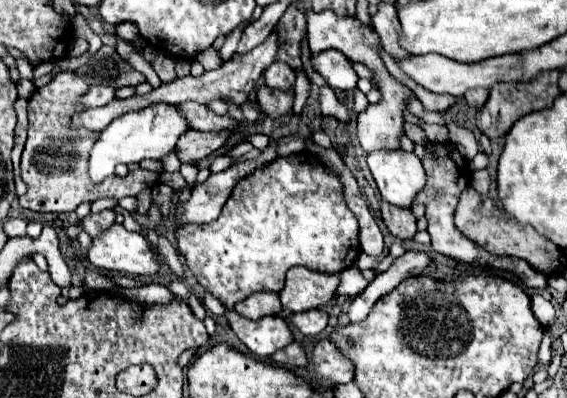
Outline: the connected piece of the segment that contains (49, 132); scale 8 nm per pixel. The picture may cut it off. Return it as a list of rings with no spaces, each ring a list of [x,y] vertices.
[[[62,72],[52,78],[50,84],[38,88],[28,98],[28,140],[22,152],[22,180],[26,182],[26,194],[20,198],[20,206],[34,212],[72,212],[82,202],[98,198],[124,198],[136,196],[140,190],[152,186],[158,178],[156,172],[132,170],[124,178],[110,176],[100,186],[94,186],[88,176],[88,154],[100,132],[72,128],[72,118],[84,112],[80,96],[88,92],[82,78],[74,78],[74,72]]]

